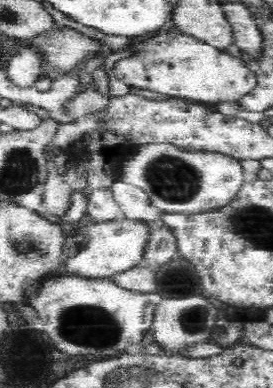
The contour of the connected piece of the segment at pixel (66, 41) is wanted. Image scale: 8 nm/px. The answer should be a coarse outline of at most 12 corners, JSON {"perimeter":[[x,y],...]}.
{"perimeter":[[71,28],[31,39],[50,66],[73,69],[95,52],[107,54]]}

